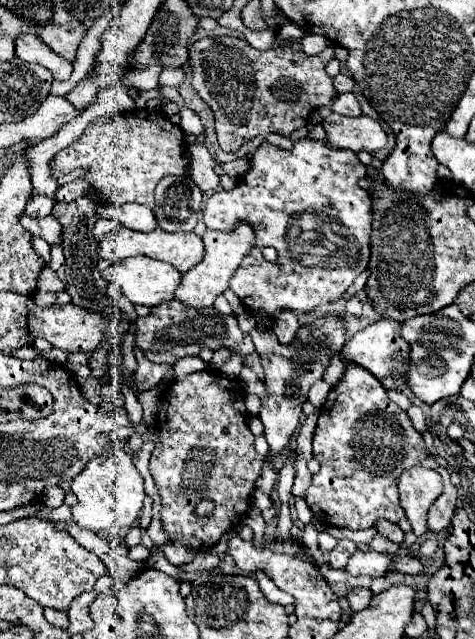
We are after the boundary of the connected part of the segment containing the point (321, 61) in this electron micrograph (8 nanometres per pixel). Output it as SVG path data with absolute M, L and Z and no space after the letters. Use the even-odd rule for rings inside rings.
M287 22L279 28L277 40L269 50L257 50L245 38L231 36L209 36L189 46L189 64L193 68L191 84L215 112L217 142L225 152L237 152L243 142L257 134L279 132L289 136L309 120L315 108L329 104L331 98L339 94L333 78L325 72L335 44L309 58L303 50L293 52L283 46L283 40L299 40L297 34L303 34L303 30Z

